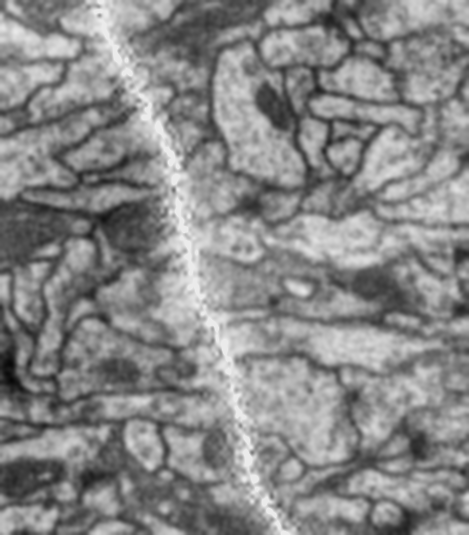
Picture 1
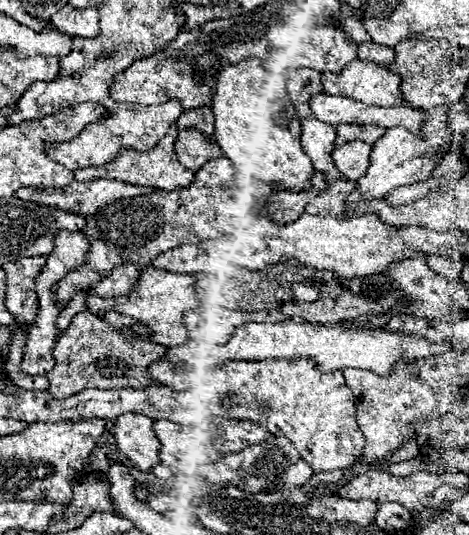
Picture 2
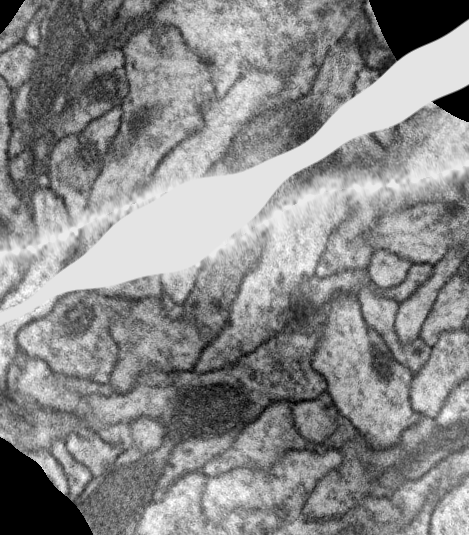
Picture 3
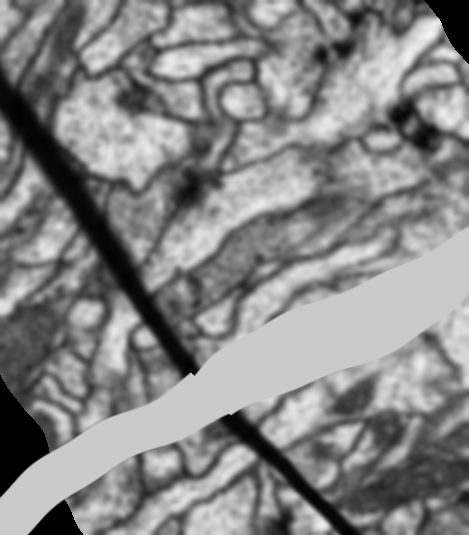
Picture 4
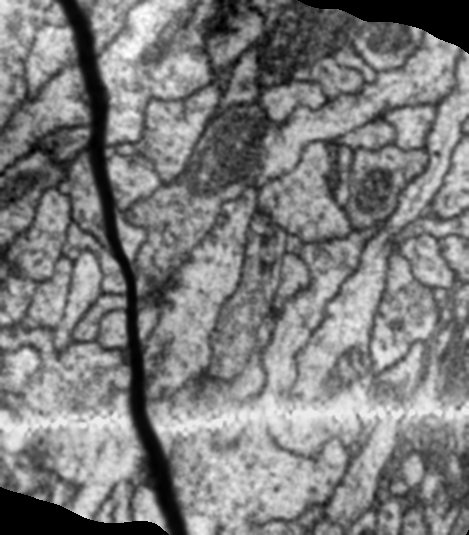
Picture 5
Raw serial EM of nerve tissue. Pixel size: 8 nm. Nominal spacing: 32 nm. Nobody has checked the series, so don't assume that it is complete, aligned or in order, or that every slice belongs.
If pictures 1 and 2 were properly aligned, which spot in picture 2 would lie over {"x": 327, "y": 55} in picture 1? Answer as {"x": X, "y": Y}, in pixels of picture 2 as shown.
{"x": 333, "y": 58}

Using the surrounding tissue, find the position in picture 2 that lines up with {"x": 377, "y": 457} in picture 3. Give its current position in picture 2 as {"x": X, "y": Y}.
{"x": 201, "y": 69}

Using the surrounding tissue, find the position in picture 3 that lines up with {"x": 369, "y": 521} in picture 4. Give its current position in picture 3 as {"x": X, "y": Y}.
{"x": 18, "y": 102}

